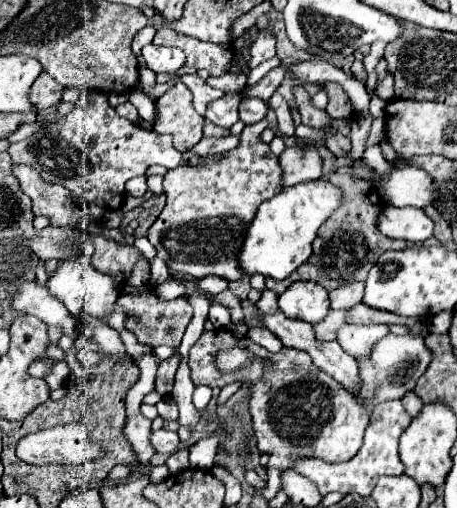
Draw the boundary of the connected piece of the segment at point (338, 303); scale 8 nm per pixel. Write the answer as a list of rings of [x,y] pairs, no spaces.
[[[349,283],[349,285],[343,285],[335,291],[331,291],[329,293],[331,309],[351,309],[351,307],[355,307],[363,299],[363,289],[365,289],[365,283]]]

